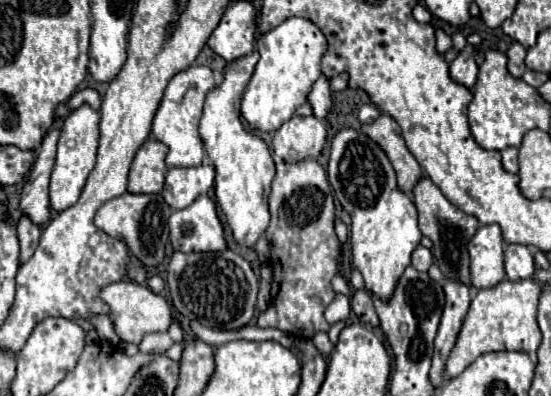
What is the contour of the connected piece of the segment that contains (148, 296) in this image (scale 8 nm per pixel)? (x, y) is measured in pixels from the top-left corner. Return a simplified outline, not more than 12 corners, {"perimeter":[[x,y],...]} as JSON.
{"perimeter":[[118,282],[100,296],[122,342],[172,324],[168,302],[148,286]]}

